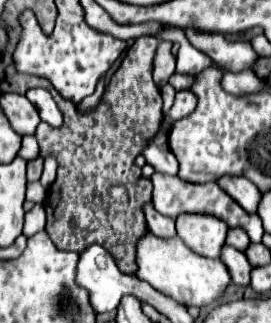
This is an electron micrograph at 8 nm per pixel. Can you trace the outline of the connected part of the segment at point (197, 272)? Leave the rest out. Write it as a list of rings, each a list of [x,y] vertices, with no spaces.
[[[152,233],[144,235],[138,241],[136,263],[138,279],[150,283],[160,293],[166,293],[168,297],[188,307],[206,307],[216,303],[220,297],[224,297],[228,285],[232,283],[228,267],[220,259],[208,259],[198,253],[192,253],[192,249],[188,249],[180,237],[160,239]]]

